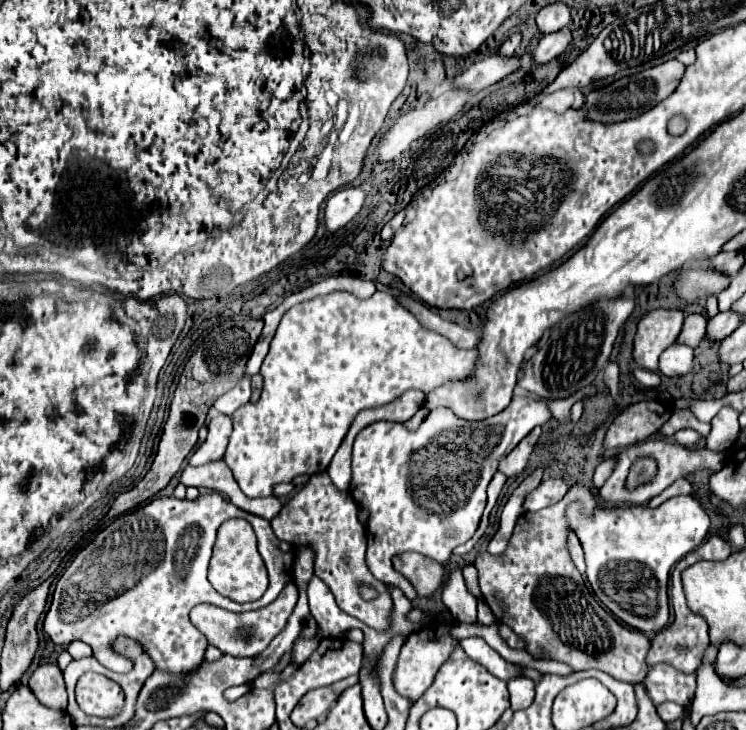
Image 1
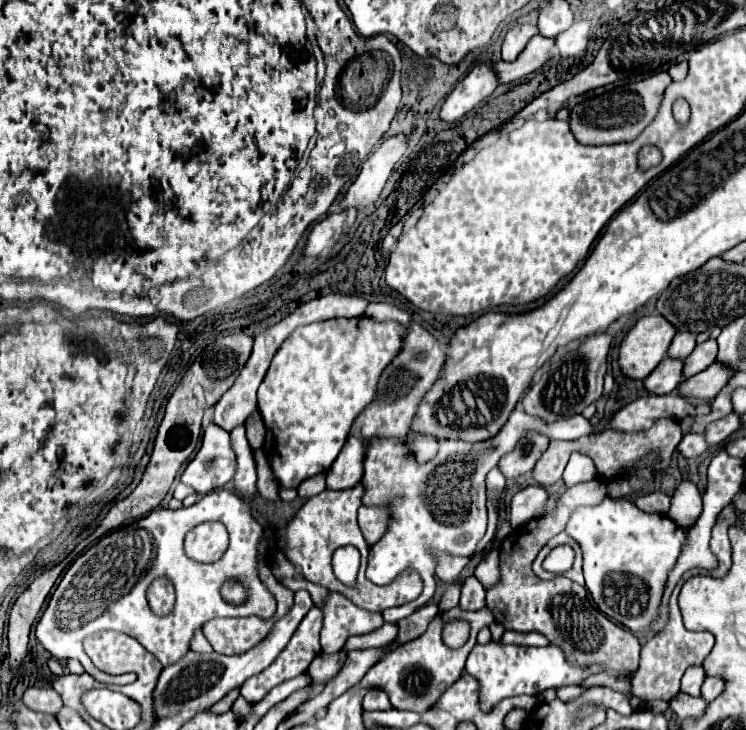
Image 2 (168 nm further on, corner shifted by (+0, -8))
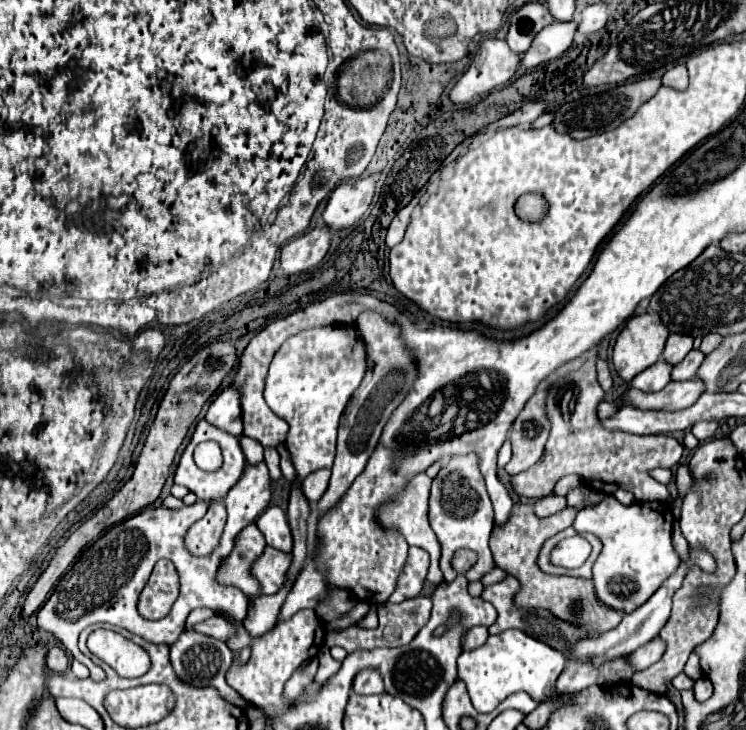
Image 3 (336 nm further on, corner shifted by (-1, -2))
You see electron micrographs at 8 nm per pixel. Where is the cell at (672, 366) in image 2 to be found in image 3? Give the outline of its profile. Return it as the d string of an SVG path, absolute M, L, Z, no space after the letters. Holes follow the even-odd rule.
M658 359L652 367L644 369L642 373L638 373L632 379L630 385L640 389L640 391L660 391L660 389L664 389L672 381L670 373L672 373L672 365L666 363L664 359Z

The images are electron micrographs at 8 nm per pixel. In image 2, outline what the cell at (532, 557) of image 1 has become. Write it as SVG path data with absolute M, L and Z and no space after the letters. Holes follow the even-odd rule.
M599 479L577 483L571 489L567 489L559 499L553 513L533 519L533 523L527 523L523 527L517 527L501 541L499 547L499 559L501 559L501 583L497 583L493 589L487 591L487 605L491 613L495 615L495 621L501 623L505 629L513 631L539 631L543 633L553 645L561 647L569 659L569 663L577 663L579 667L597 663L603 669L613 671L637 671L639 663L639 641L637 637L607 619L597 605L589 599L589 593L585 587L577 585L575 581L567 577L555 577L551 581L541 581L533 571L531 563L541 551L541 547L561 533L571 517L571 513L581 505L597 505L607 495L607 485Z

